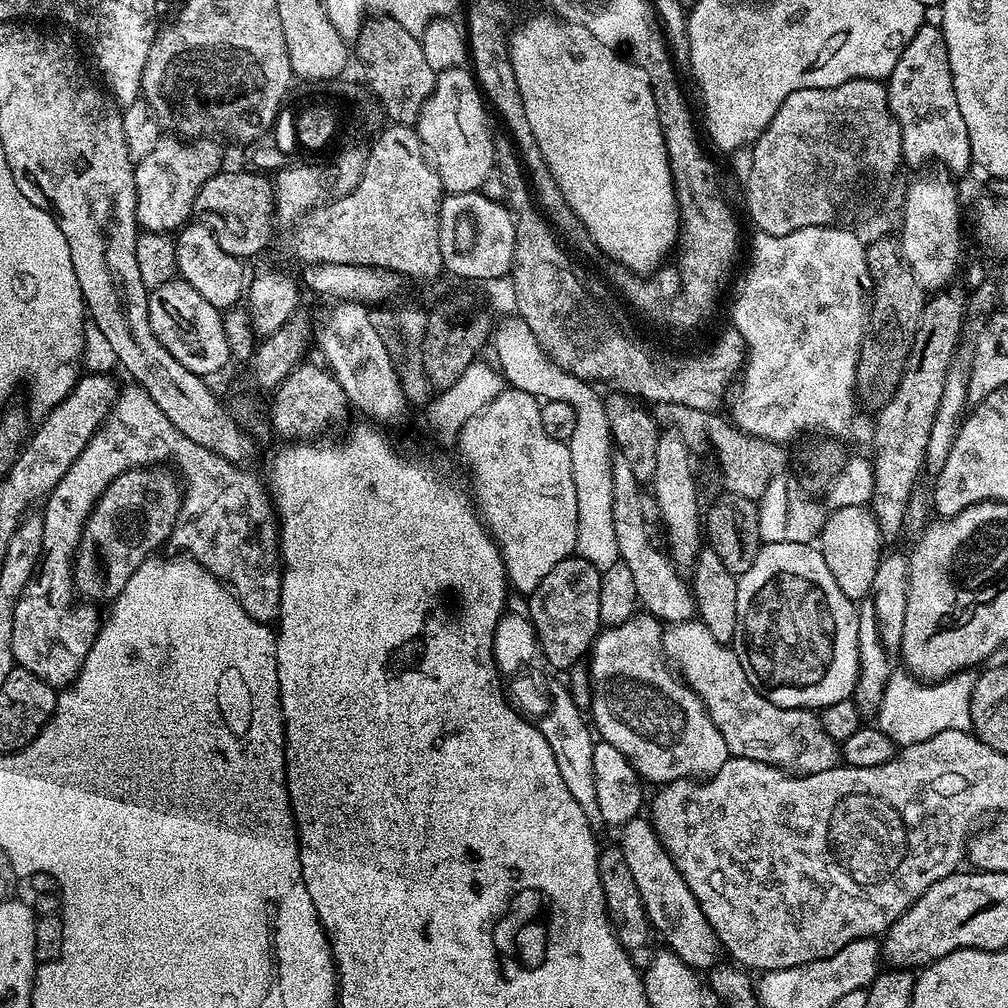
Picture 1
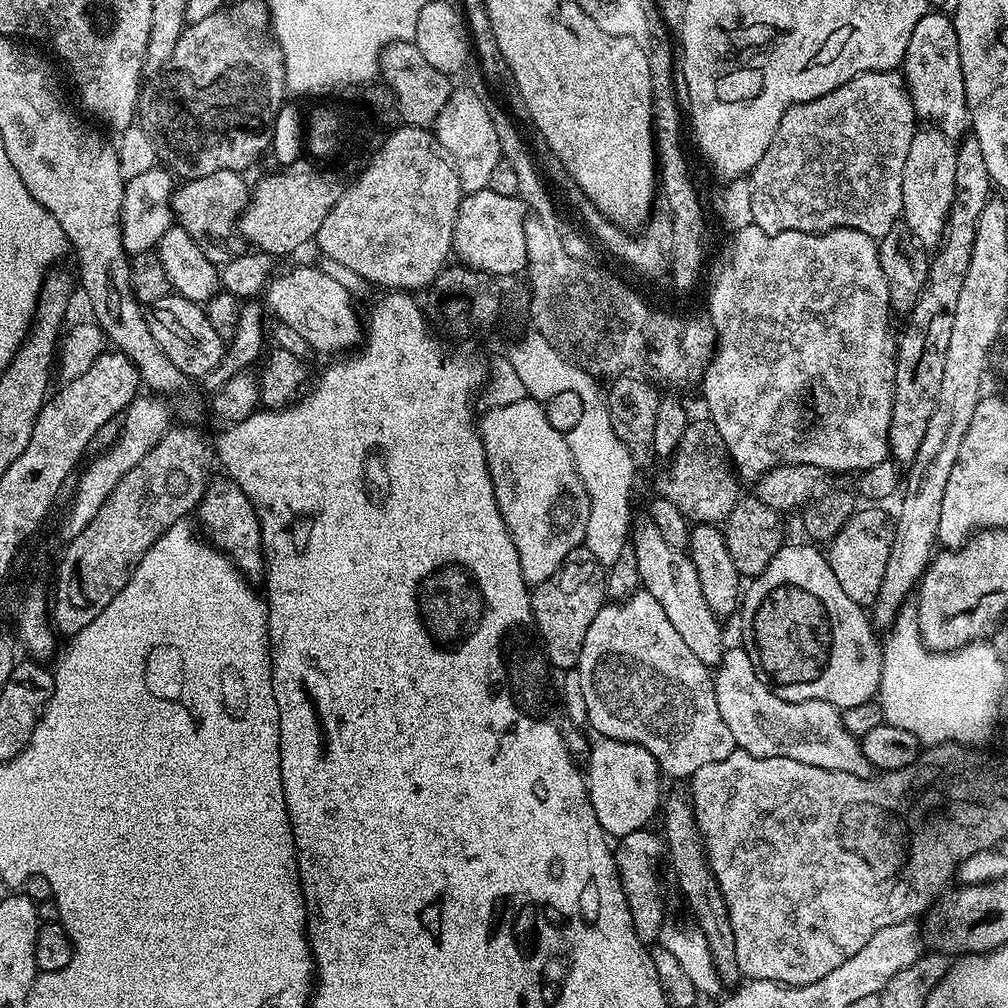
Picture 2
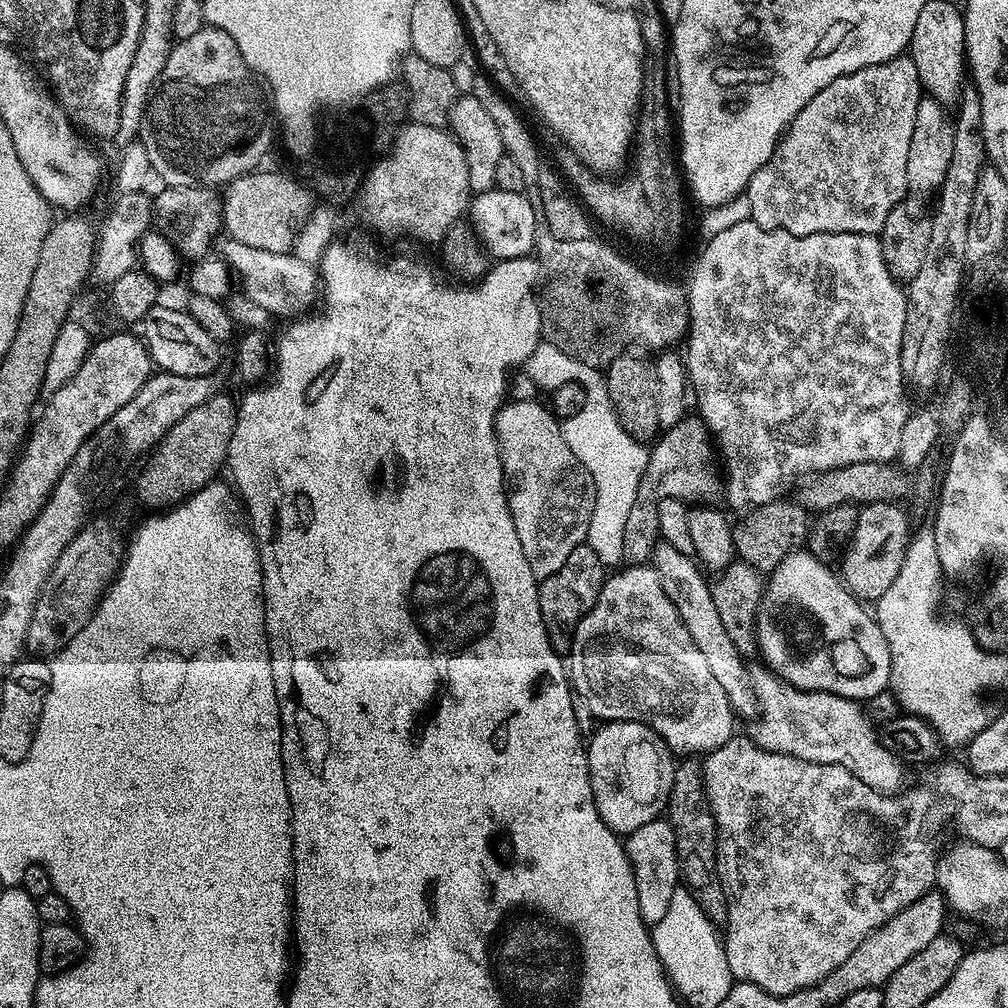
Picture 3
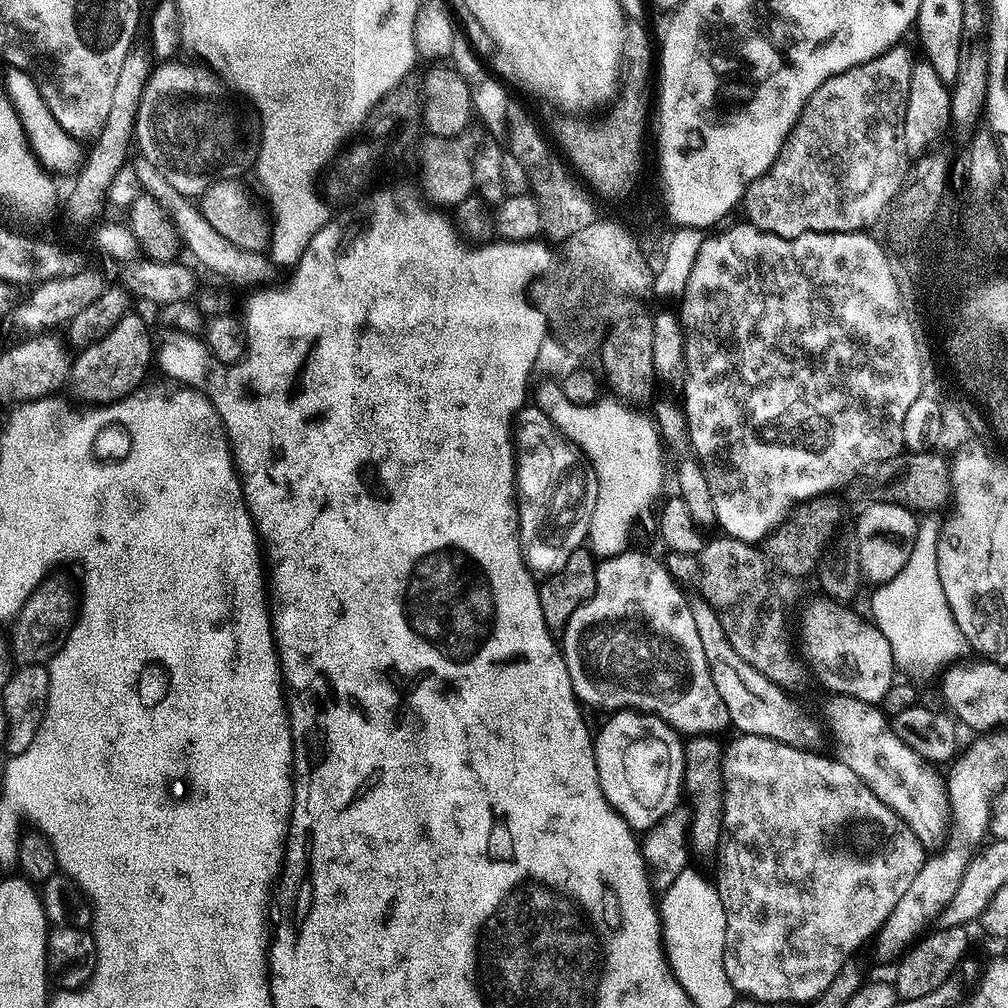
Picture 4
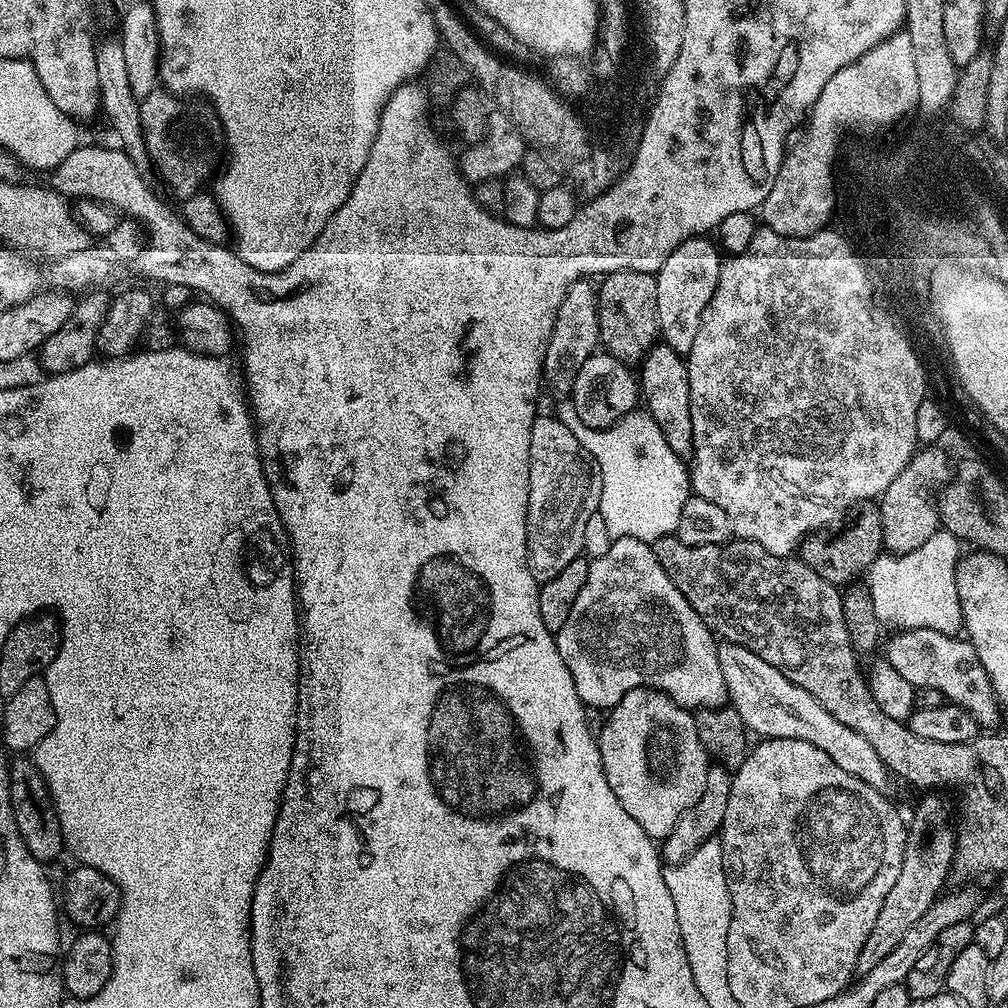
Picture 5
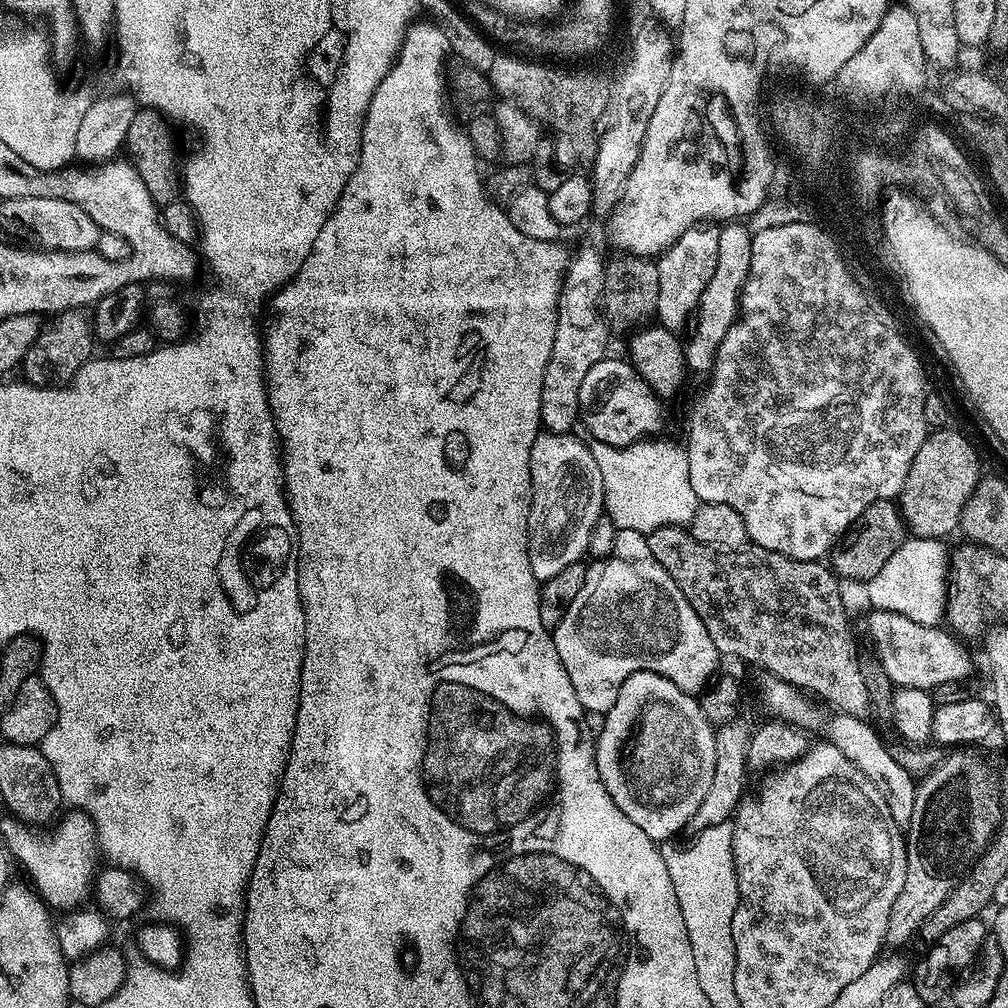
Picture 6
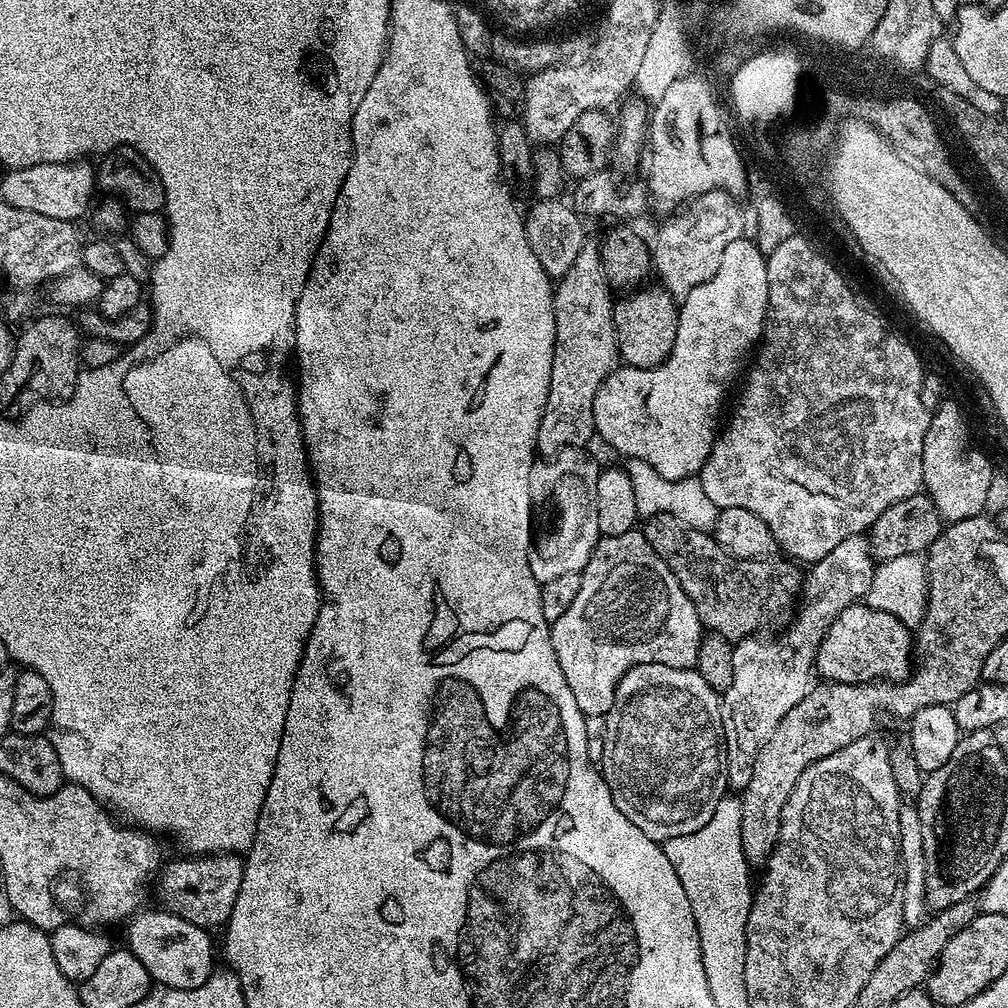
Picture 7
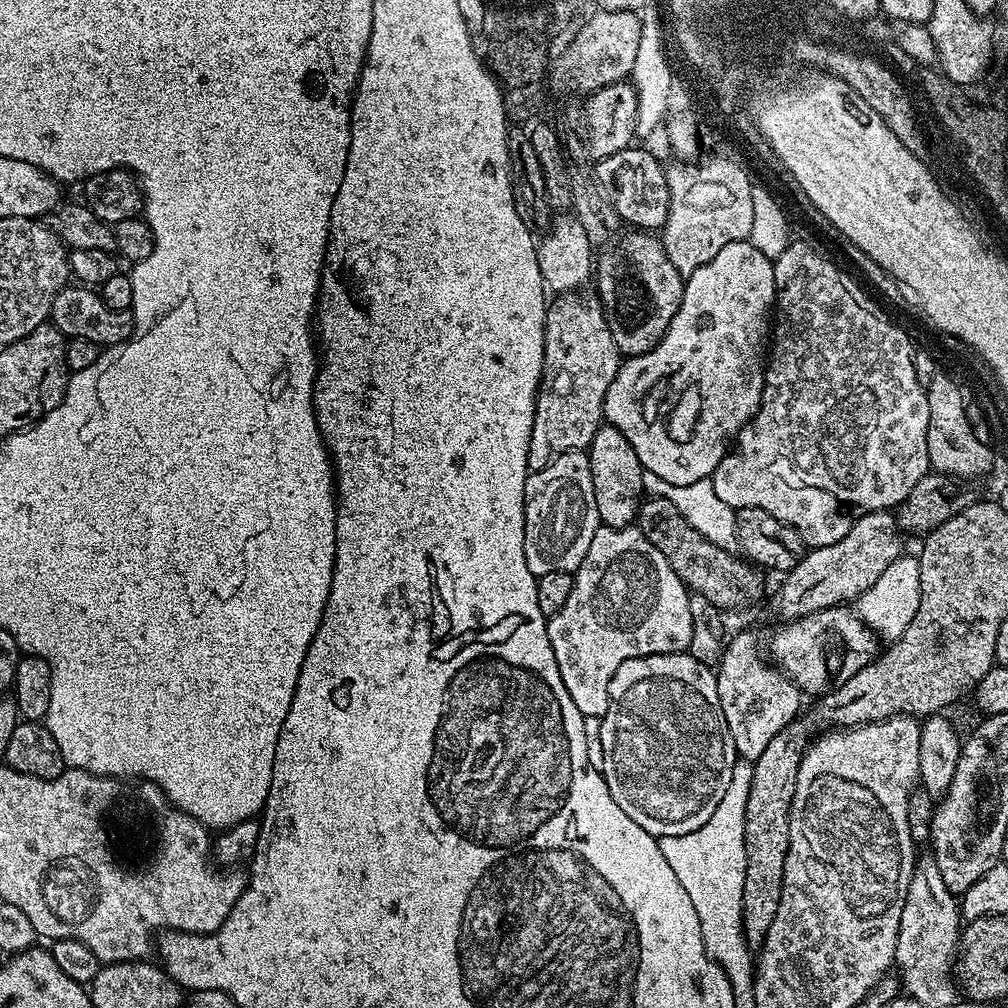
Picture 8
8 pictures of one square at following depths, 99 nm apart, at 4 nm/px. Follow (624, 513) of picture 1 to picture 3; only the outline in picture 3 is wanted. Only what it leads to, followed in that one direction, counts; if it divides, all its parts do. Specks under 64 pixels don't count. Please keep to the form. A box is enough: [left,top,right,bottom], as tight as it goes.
[651,542,758,717]

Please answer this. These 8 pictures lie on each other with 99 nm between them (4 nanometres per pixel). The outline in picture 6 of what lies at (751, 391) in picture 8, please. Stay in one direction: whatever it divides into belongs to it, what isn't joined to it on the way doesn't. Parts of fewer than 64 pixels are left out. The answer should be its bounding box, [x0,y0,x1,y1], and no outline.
[578,222,753,448]

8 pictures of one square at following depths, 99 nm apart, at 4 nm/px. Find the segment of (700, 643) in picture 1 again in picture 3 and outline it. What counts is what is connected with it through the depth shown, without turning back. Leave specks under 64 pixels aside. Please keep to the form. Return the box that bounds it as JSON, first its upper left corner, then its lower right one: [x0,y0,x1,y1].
[750,666,905,794]

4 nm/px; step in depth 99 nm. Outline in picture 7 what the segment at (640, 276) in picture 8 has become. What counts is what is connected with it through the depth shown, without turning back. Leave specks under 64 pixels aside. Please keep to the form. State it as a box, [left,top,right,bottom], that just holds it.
[612,286,680,368]

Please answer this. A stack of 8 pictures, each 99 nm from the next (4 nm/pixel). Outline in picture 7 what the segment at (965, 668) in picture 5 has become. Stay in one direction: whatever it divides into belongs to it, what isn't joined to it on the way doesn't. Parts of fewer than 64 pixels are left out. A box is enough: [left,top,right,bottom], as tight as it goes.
[815,602,914,684]

